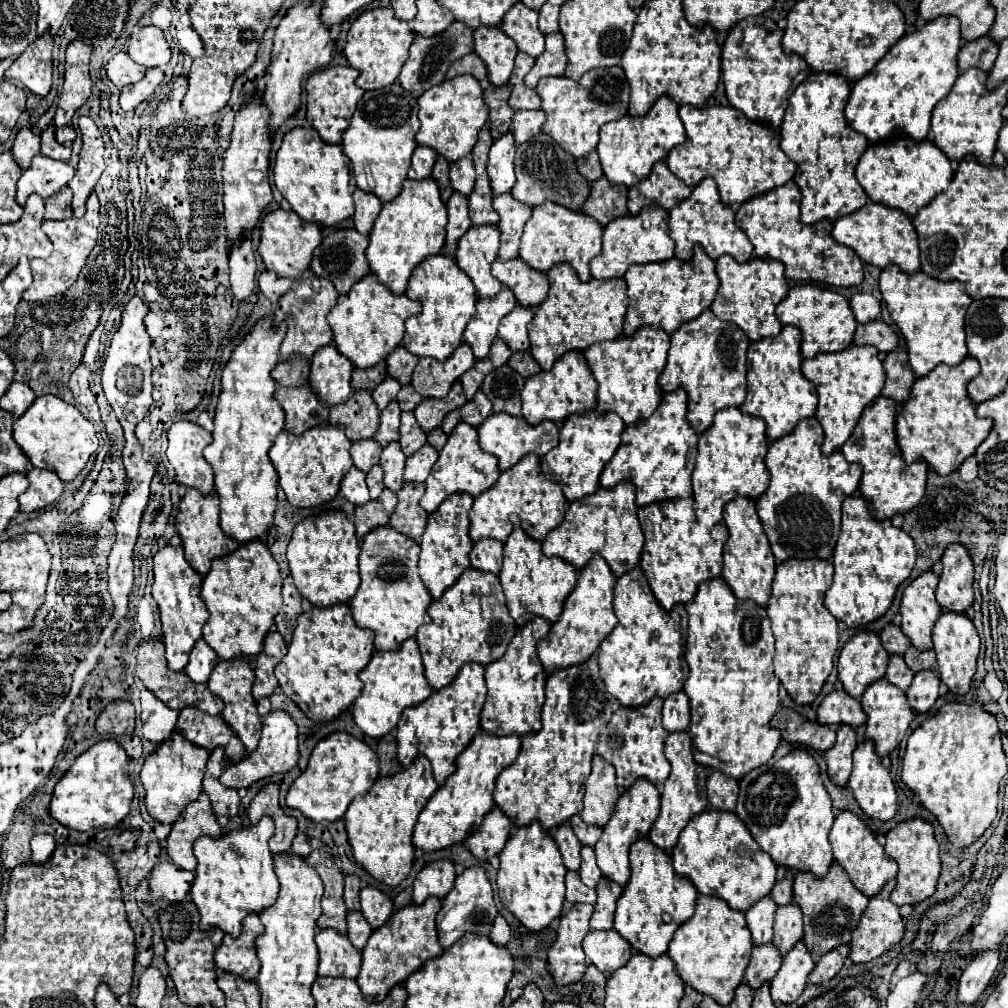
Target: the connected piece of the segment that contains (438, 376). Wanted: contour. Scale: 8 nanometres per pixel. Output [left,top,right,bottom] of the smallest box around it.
[411,344,475,398]

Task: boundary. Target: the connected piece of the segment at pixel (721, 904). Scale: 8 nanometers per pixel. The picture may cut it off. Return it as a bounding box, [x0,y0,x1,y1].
[667,896,753,1006]

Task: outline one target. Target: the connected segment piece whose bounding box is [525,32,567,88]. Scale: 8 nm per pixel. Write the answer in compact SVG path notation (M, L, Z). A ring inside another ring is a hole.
M559 32L547 34L545 52L535 60L535 66L525 76L525 86L535 88L541 78L563 76L565 66L567 66L567 56L565 56L565 46L563 46L563 36L559 36Z

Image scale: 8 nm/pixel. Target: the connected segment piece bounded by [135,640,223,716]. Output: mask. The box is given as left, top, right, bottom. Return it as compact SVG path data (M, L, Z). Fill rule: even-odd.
M145 640L139 644L135 674L149 692L153 692L165 706L169 706L173 710L183 710L185 706L195 706L195 708L199 708L211 716L219 716L223 712L223 700L219 696L211 694L205 684L195 684L185 672L171 672L167 668L165 646L159 640L151 640L151 642Z

